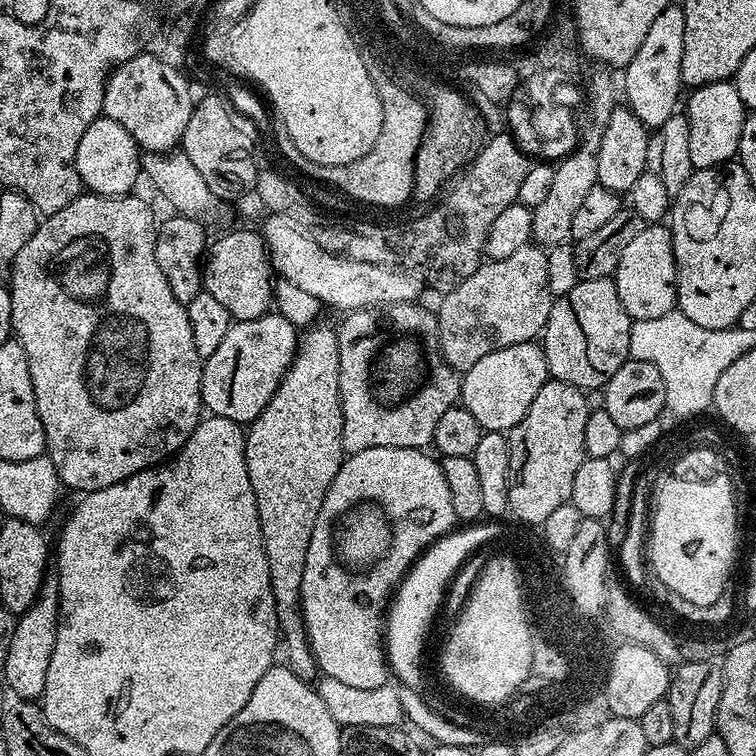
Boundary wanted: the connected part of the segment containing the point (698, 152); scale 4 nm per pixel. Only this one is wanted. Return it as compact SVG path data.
M719 80L701 88L691 89L688 100L688 125L690 126L690 162L693 169L713 168L729 163L740 151L742 126L746 109L742 98L738 98L735 83Z

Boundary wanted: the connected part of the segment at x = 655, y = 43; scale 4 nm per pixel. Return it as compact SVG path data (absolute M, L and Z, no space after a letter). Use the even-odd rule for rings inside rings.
M673 6L662 10L650 31L642 41L638 54L623 69L624 96L626 107L644 123L645 128L651 130L662 126L666 118L677 115L676 103L680 100L680 91L685 87L682 82L682 42L686 38L686 18L684 9Z

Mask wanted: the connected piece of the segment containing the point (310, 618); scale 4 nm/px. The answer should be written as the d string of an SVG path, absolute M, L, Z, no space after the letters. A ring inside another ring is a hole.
M378 446L378 447L377 447L377 448L375 448L375 449L374 449L374 450L362 450L362 451L361 451L361 452L354 452L354 453L351 453L351 455L349 455L349 456L348 456L348 457L347 457L347 459L345 459L345 462L344 462L344 465L343 465L343 466L341 466L341 467L340 467L340 469L339 469L339 470L338 470L338 474L337 474L337 475L336 475L336 477L335 477L335 478L334 478L334 482L330 482L330 490L326 490L326 498L325 498L325 499L324 499L324 501L323 501L323 502L322 502L322 510L318 510L318 522L317 522L317 523L316 523L316 525L315 525L315 526L314 526L314 534L313 534L313 535L312 535L312 537L311 537L311 538L310 538L310 550L306 550L306 574L302 574L302 598L301 598L301 599L300 599L300 608L301 608L301 610L303 610L303 611L304 611L304 629L305 629L305 630L306 630L306 634L307 634L307 635L308 635L308 641L309 641L309 642L310 642L310 650L311 650L311 651L312 651L312 653L313 653L313 654L314 654L314 658L315 658L315 659L316 659L316 667L317 667L317 669L319 669L319 671L320 671L320 672L321 672L321 673L323 673L323 675L325 675L325 676L329 676L329 677L330 677L330 678L338 678L338 682L343 682L343 683L344 683L344 685L346 685L346 686L355 686L355 688L357 688L357 689L358 689L358 690L374 690L374 689L375 689L375 688L377 688L377 687L378 687L378 686L382 686L382 685L383 685L383 684L386 684L386 683L389 683L389 680L390 680L390 665L389 665L389 662L388 662L388 658L387 658L387 655L386 655L386 640L385 640L385 637L384 637L384 636L383 636L383 635L382 635L382 633L383 633L383 632L384 632L384 631L385 631L385 628L386 628L386 613L387 613L387 611L388 611L388 609L389 609L389 607L390 607L390 601L391 601L391 600L392 600L392 599L393 599L393 596L394 596L394 585L395 585L395 584L396 584L396 583L397 583L397 580L398 580L398 577L400 577L400 578L403 578L403 577L405 577L405 576L407 576L407 574L408 574L408 569L409 569L409 568L411 568L411 567L412 567L412 565L413 565L413 564L415 564L415 563L416 563L416 561L417 561L417 560L419 560L419 559L420 559L420 557L421 557L421 555L422 555L422 553L423 553L423 552L424 552L424 551L425 551L425 549L427 549L427 548L428 548L428 547L429 547L429 545L431 545L431 544L432 544L432 543L433 543L433 541L435 541L435 540L436 540L436 539L437 539L437 538L439 538L439 537L442 537L442 536L446 536L446 535L448 535L448 533L449 533L449 532L451 532L451 531L453 531L453 528L454 528L454 525L455 525L455 524L456 524L456 523L457 523L457 518L456 518L456 515L455 515L455 514L454 514L454 502L450 502L450 486L446 486L446 474L442 474L442 470L441 470L441 469L440 469L440 460L439 460L439 459L437 459L437 457L436 457L436 456L435 456L435 455L432 455L432 456L433 456L433 457L432 457L432 456L427 456L427 455L428 455L428 454L429 454L429 453L428 453L428 452L427 452L427 451L424 451L424 450L421 450L421 449L418 449L418 448L395 448L395 447L394 447L394 446ZM383 528L385 528L385 530L386 530L386 531L388 531L388 532L392 532L392 533L390 533L390 534L389 534L389 536L388 536L388 540L389 540L389 544L388 544L388 552L389 552L389 554L390 554L390 555L392 555L392 556L393 556L393 558L394 558L394 559L396 559L396 572L397 572L397 574L398 574L398 575L397 575L397 576L395 576L395 574L394 574L394 573L392 573L392 568L391 568L391 566L390 566L390 565L388 565L388 560L387 560L387 558L386 558L386 557L384 557L384 556L380 556L380 555L382 555L382 554L383 554L383 552L384 552L384 548L383 548L383 546L382 546L382 545L380 545L380 544L364 544L364 545L362 545L362 546L361 546L361 548L359 548L359 546L358 546L358 545L356 545L356 543L358 543L358 542L359 542L359 540L360 540L360 536L372 536L372 535L374 535L374 534L375 534L375 532L380 532L380 531L382 531L382 530L383 530ZM343 540L349 540L349 542L350 542L350 543L352 543L352 545L350 545L350 546L349 546L349 548L348 548L348 556L349 556L349 558L350 558L350 559L352 559L352 560L356 560L356 559L358 559L358 558L359 558L359 556L360 556L360 552L361 552L361 554L362 554L362 555L364 555L364 556L365 556L365 558L366 558L366 559L368 559L368 560L372 560L372 559L374 559L374 558L375 558L375 556L380 556L380 557L378 557L378 558L377 558L377 560L376 560L376 564L377 564L377 568L368 568L368 569L366 569L366 570L365 570L365 572L351 572L351 570L350 570L350 569L348 569L348 568L343 568L343 566L342 566L342 565L340 565L340 560L339 560L339 558L338 558L338 557L336 557L336 555L338 555L338 554L339 554L339 552L340 552L340 543L342 543L342 542L343 542Z

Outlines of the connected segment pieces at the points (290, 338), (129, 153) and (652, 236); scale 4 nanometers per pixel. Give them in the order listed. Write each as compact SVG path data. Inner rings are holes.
M270 310L262 318L233 322L230 330L226 330L226 338L222 338L218 350L207 356L200 369L200 399L203 407L211 415L225 416L241 426L251 424L258 418L258 414L262 414L266 402L274 398L274 390L278 390L282 378L292 365L297 347L298 329L286 322L286 318L282 318L275 310Z
M101 115L90 126L86 126L86 134L82 134L82 142L78 142L76 169L80 175L81 185L94 196L126 196L133 191L136 179L142 176L142 149L136 139L118 122Z
M649 223L622 252L614 273L618 298L633 320L662 318L676 303L676 255L672 249L672 230L667 223Z

